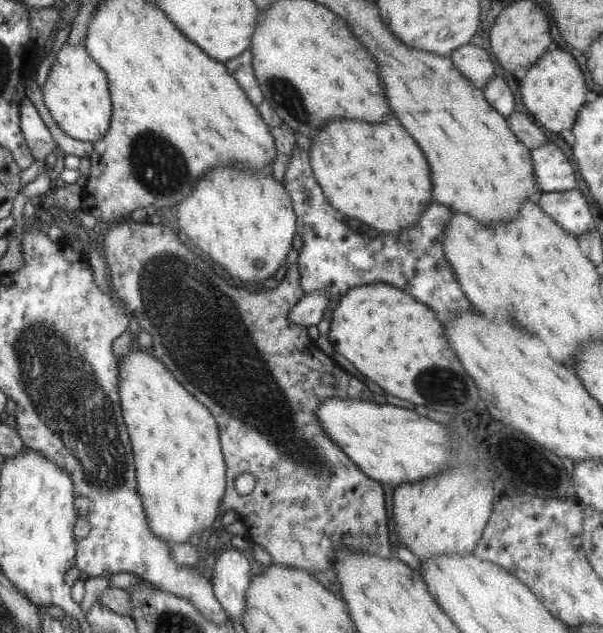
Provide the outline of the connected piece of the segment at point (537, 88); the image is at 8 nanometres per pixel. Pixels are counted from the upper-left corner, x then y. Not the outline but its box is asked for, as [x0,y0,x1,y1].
[517,49,586,133]

